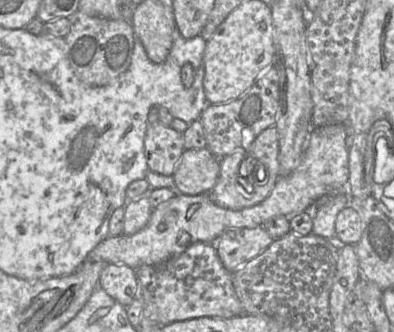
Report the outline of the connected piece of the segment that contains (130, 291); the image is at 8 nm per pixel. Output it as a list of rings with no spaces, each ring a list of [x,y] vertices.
[[[106,264],[101,271],[98,285],[125,307],[139,298],[136,271],[126,264]]]

